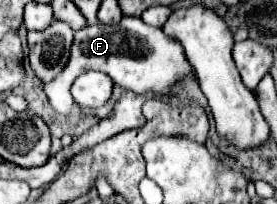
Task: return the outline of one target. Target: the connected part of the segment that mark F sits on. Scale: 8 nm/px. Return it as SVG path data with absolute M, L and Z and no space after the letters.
M123 17L121 23L115 25L87 25L79 31L75 31L75 39L71 45L71 57L65 65L65 69L49 83L43 85L51 107L59 115L69 115L75 101L69 93L69 87L73 85L75 77L79 77L85 71L101 71L109 73L113 81L129 89L137 95L141 93L155 93L159 97L169 97L171 95L171 85L177 81L177 77L193 71L191 65L185 59L183 47L179 41L167 37L159 27L145 25L139 17Z

